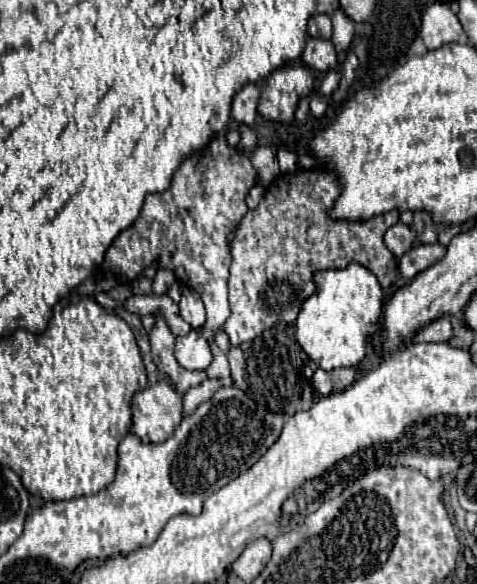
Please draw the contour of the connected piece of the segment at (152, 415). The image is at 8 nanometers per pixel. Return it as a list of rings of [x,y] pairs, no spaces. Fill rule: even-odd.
[[[167,380],[157,382],[133,396],[131,432],[143,442],[163,442],[183,418],[183,396]]]

